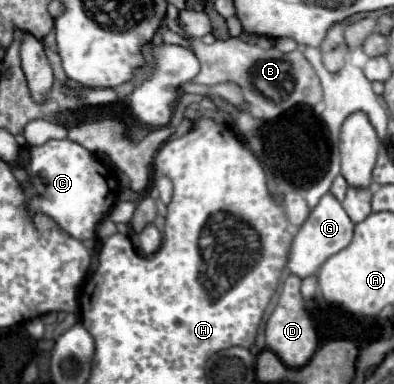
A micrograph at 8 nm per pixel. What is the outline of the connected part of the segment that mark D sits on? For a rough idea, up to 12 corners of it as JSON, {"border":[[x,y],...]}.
{"border":[[288,275],[266,321],[266,347],[286,367],[318,349],[316,325]]}

